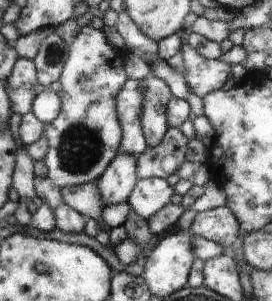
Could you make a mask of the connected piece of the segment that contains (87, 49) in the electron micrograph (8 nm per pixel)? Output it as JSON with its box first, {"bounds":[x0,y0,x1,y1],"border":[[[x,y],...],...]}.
{"bounds":[43,26,127,190],"border":[[[83,26],[69,46],[68,60],[59,78],[60,91],[57,92],[61,102],[60,114],[57,114],[50,124],[45,124],[43,134],[48,144],[43,160],[48,168],[47,177],[61,190],[66,186],[70,188],[72,185],[95,183],[103,176],[116,153],[120,151],[123,127],[119,121],[118,94],[123,90],[127,73],[124,72],[124,48],[116,49],[111,46],[102,29]]]}

